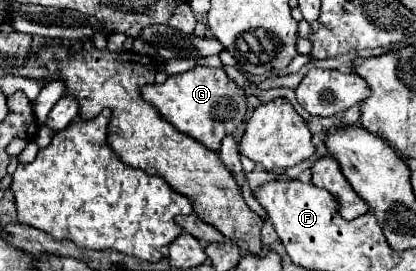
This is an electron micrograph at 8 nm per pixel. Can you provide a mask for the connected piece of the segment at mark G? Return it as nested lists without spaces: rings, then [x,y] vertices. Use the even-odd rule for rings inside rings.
[[[201,65],[185,73],[169,75],[165,83],[147,85],[141,89],[141,95],[173,127],[181,129],[183,133],[203,143],[211,151],[217,151],[221,147],[221,141],[225,135],[235,133],[235,129],[241,125],[247,111],[247,99],[243,91],[237,87],[237,83],[229,79],[223,69],[201,67]]]

